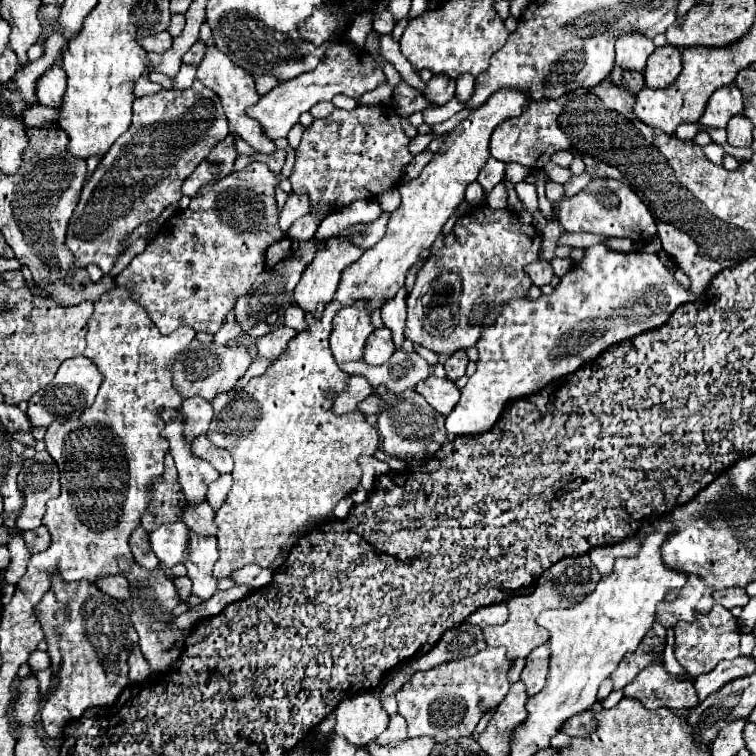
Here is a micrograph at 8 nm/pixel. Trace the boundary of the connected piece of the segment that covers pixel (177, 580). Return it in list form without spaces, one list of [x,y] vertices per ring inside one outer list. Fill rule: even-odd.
[[[174,577],[172,581],[174,581],[176,591],[180,593],[180,599],[182,599],[182,603],[184,603],[184,601],[188,599],[188,595],[190,595],[190,579],[188,579],[188,577]]]

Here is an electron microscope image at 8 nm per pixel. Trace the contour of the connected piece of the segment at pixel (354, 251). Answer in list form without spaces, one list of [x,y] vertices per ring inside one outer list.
[[[332,237],[326,245],[326,249],[322,249],[320,253],[316,253],[314,261],[308,265],[308,269],[302,273],[296,289],[294,289],[294,301],[300,309],[304,309],[306,313],[312,313],[314,317],[320,317],[324,307],[332,301],[338,285],[340,285],[340,275],[342,271],[352,265],[356,259],[362,257],[362,249],[352,245],[352,241],[348,241],[348,237]]]

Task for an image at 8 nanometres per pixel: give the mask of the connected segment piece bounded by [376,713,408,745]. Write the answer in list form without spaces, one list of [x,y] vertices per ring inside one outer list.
[[[394,713],[394,715],[390,715],[390,725],[388,725],[388,729],[386,729],[380,737],[376,737],[376,743],[378,743],[378,745],[388,745],[388,743],[400,741],[400,739],[408,739],[406,721],[404,721],[398,713]]]

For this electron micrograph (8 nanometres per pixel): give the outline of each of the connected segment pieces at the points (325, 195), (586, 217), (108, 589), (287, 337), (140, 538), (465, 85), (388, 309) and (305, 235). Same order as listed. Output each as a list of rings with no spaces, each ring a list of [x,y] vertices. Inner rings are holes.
[[[358,105],[352,111],[342,111],[336,109],[330,117],[326,119],[316,119],[310,129],[304,131],[302,141],[296,149],[296,165],[290,175],[290,183],[294,193],[306,193],[312,201],[312,213],[320,215],[316,211],[318,205],[326,205],[328,209],[342,209],[348,207],[356,199],[374,199],[386,189],[392,189],[394,185],[400,183],[404,167],[412,161],[412,155],[408,151],[408,137],[402,131],[400,119],[396,111],[388,105],[380,107],[364,107]]]
[[[594,179],[586,189],[570,199],[558,201],[560,225],[566,231],[586,231],[606,237],[628,237],[632,241],[650,241],[656,235],[656,221],[642,199],[622,181],[614,179]]]
[[[122,573],[116,575],[102,575],[94,581],[96,587],[100,587],[104,593],[116,599],[128,599],[128,581]]]
[[[286,325],[274,327],[268,335],[258,337],[256,339],[256,349],[258,349],[258,357],[262,359],[276,359],[284,353],[284,349],[288,347],[288,343],[296,337],[296,329],[290,329]]]
[[[138,527],[136,533],[132,533],[132,537],[130,537],[130,551],[132,551],[134,559],[136,559],[142,567],[150,567],[150,569],[154,569],[154,567],[160,565],[158,557],[152,553],[148,533],[146,533],[142,527]]]
[[[464,73],[456,79],[456,97],[458,99],[466,99],[474,93],[474,75]]]
[[[402,287],[394,297],[390,297],[384,305],[382,305],[382,319],[384,319],[384,325],[388,329],[392,329],[394,333],[394,345],[396,349],[402,347],[402,341],[404,341],[404,321],[406,321],[406,297],[408,297],[408,291]]]
[[[308,213],[308,215],[300,217],[300,219],[298,219],[290,229],[288,229],[286,235],[288,235],[290,239],[294,239],[294,241],[308,241],[308,239],[314,237],[314,233],[316,233],[320,221],[322,221],[320,217]]]

